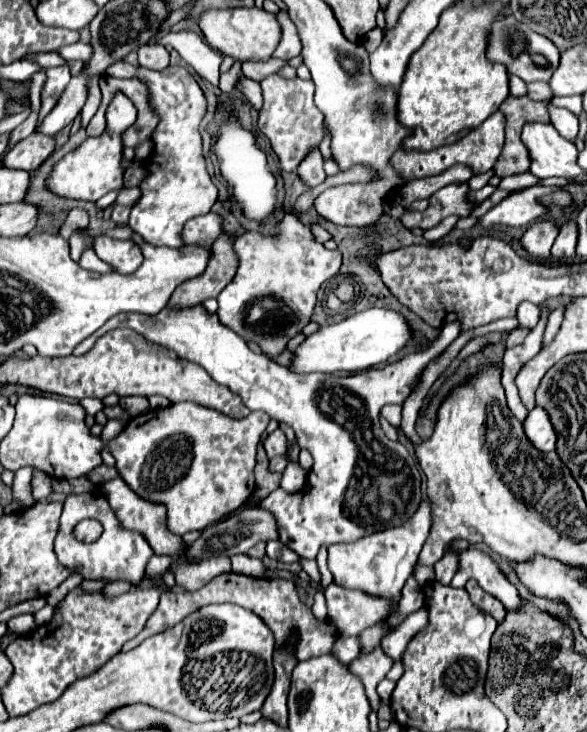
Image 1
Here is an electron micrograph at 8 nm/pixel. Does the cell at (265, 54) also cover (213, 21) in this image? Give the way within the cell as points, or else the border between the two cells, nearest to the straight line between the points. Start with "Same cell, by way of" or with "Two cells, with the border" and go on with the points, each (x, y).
Same cell, by way of (239, 38)

